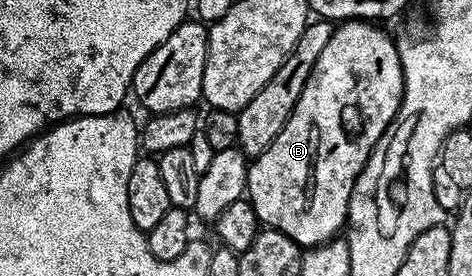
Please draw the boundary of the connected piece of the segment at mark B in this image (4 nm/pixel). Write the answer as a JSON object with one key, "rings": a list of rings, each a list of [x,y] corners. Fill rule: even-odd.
{"rings":[[[349,19],[341,22],[333,30],[330,41],[326,41],[326,49],[322,49],[322,53],[318,53],[318,61],[314,61],[314,65],[310,69],[310,77],[302,89],[302,93],[294,105],[294,113],[286,121],[282,133],[278,133],[278,137],[274,137],[270,149],[266,149],[261,155],[255,156],[248,164],[246,198],[252,204],[254,213],[260,218],[260,222],[265,228],[286,233],[286,237],[294,240],[301,249],[311,249],[320,246],[322,243],[328,243],[345,230],[348,221],[348,202],[352,196],[356,179],[362,173],[368,158],[371,157],[373,147],[382,137],[384,130],[394,122],[400,108],[400,102],[404,96],[404,74],[402,73],[402,61],[400,60],[400,47],[380,27],[383,26],[372,21]]]}

